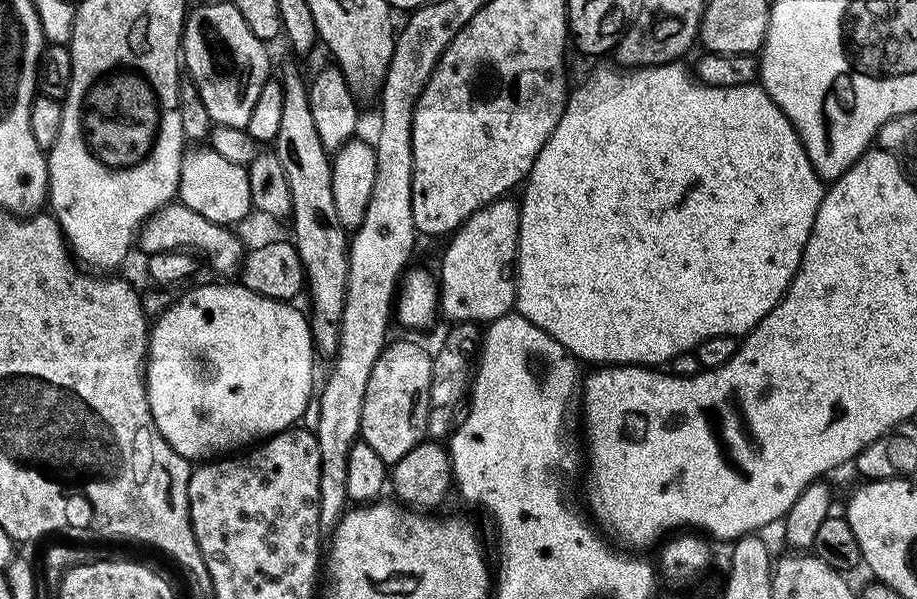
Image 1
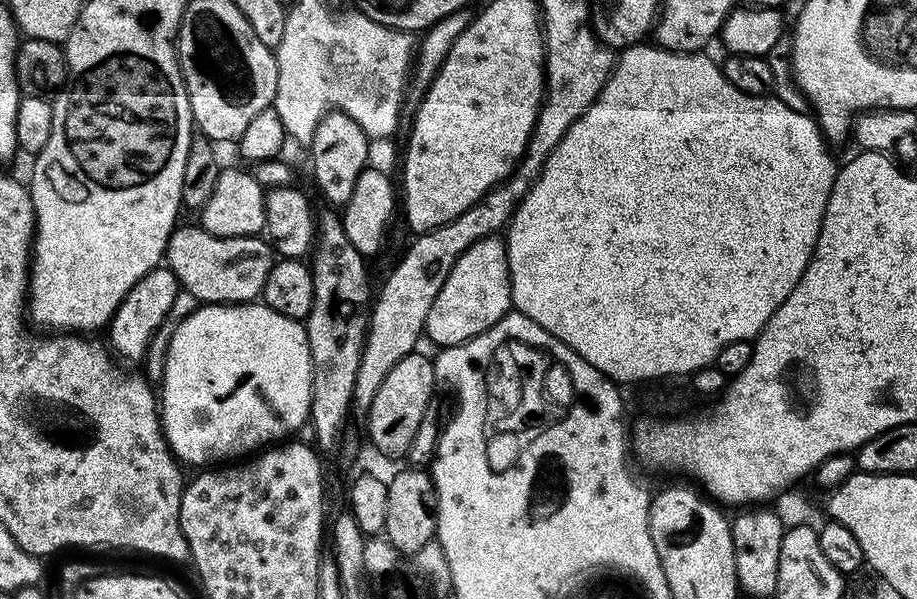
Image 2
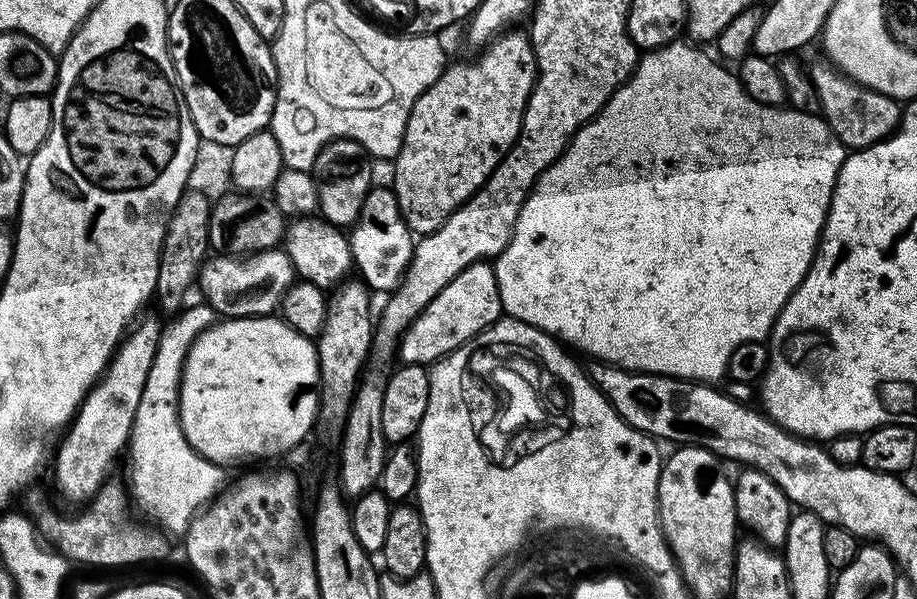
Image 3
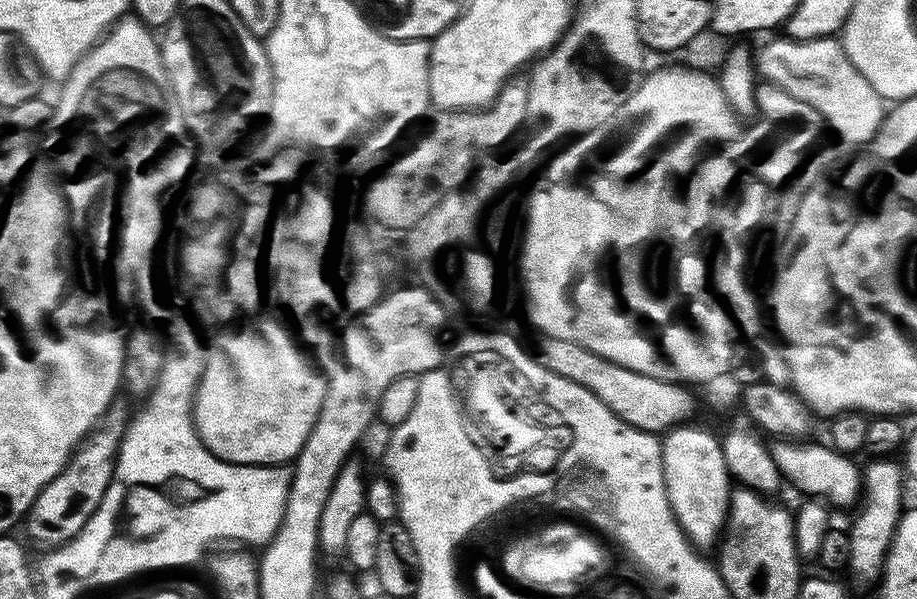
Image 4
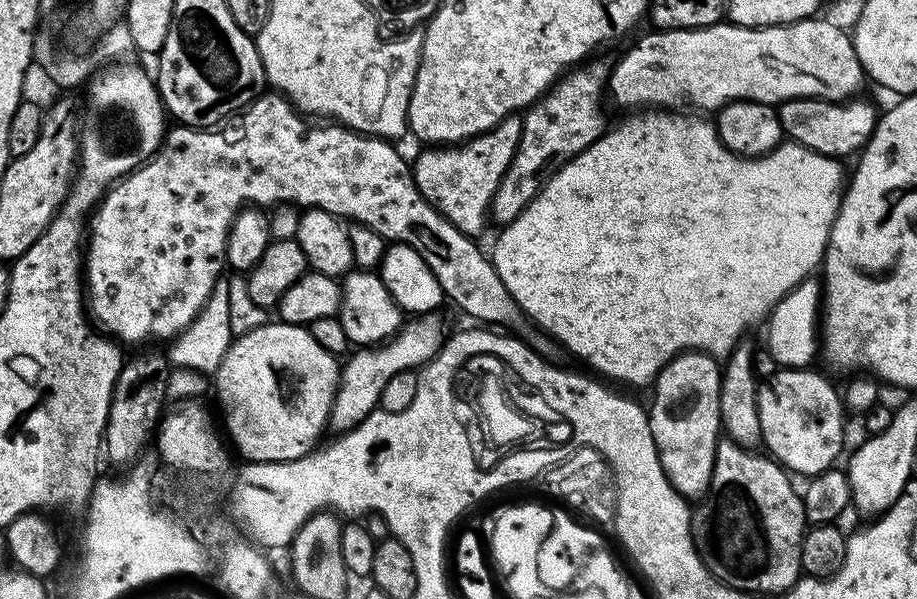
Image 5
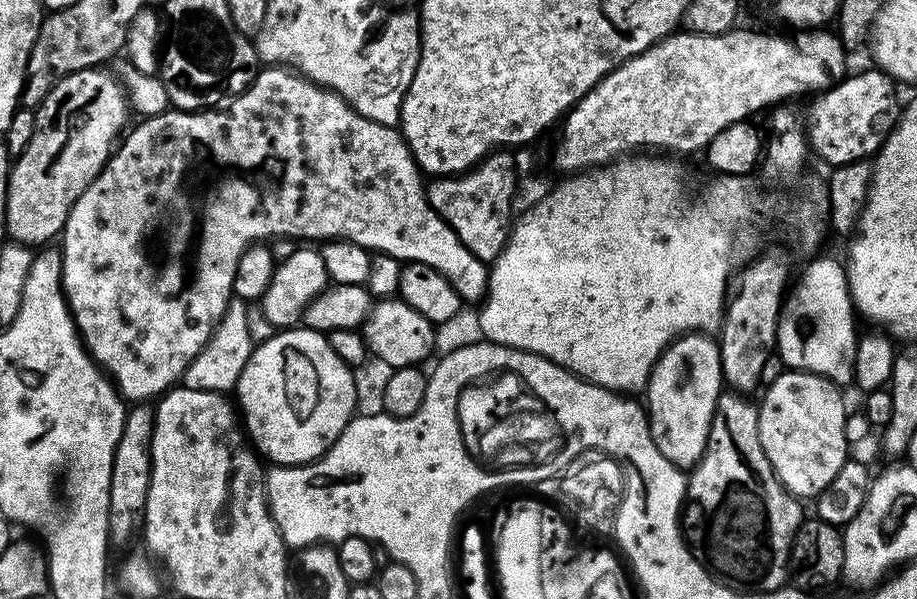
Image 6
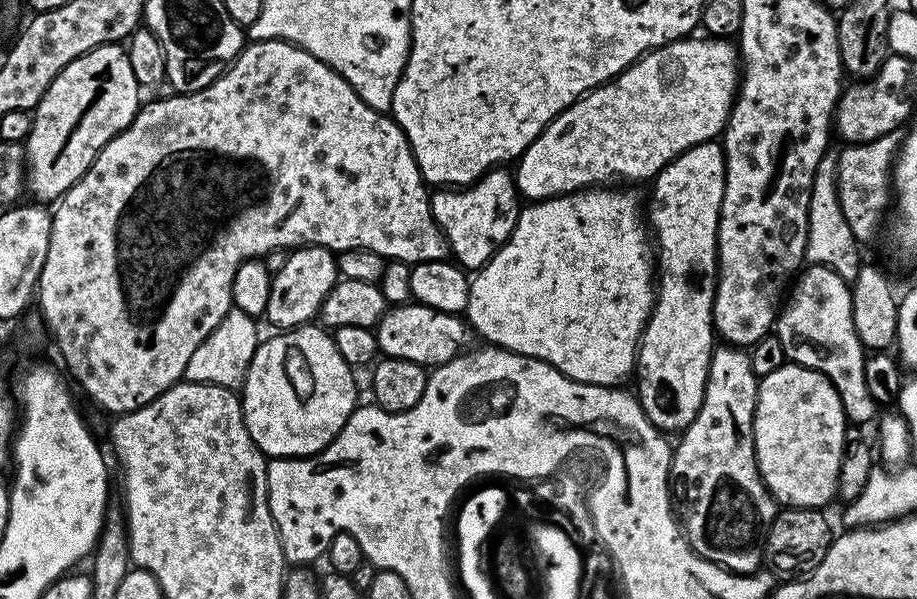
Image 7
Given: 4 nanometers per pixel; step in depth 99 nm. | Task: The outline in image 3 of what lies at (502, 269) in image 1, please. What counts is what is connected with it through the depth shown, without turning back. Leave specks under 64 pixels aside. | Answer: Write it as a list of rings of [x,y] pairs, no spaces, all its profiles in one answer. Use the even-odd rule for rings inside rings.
[[[474,263],[458,274],[411,324],[401,336],[397,355],[406,364],[431,365],[496,323],[503,312],[493,265]]]

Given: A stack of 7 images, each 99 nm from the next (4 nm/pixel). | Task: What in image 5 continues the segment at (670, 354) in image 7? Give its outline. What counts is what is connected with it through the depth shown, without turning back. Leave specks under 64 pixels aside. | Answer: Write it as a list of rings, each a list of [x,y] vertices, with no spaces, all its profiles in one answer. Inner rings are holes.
[[[690,352],[668,364],[654,381],[656,393],[652,396],[648,425],[666,478],[685,498],[700,496],[714,484],[716,446],[722,436],[721,375],[717,357],[707,356],[704,352]]]

